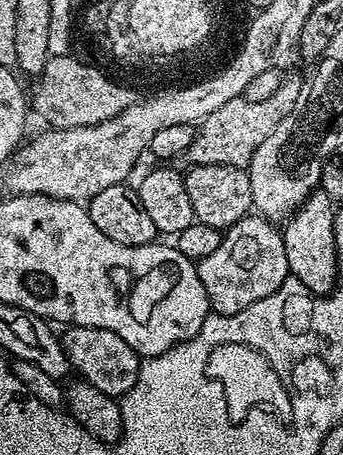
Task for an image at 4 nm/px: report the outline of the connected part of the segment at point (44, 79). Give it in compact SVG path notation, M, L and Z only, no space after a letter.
M71 54L69 56L50 56L46 61L46 65L42 70L42 75L37 77L36 83L38 84L34 88L34 100L32 96L32 108L39 112L40 115L43 116L44 119L47 120L47 125L53 126L55 128L75 128L76 126L92 126L93 124L99 124L100 122L104 122L105 120L112 119L116 114L120 114L125 110L129 104L135 103L136 96L133 96L132 93L129 92L126 88L121 88L120 85L117 84L114 80L109 80L108 77L105 76L104 73L101 72L98 68L93 68L90 64L85 64L82 60L77 60L77 55Z

